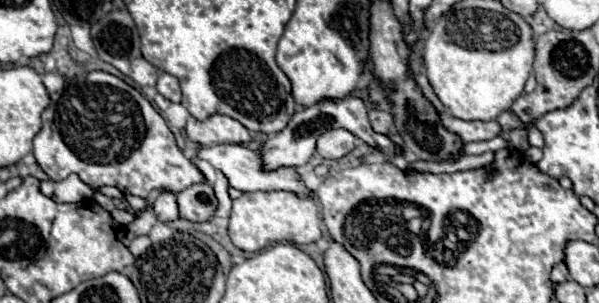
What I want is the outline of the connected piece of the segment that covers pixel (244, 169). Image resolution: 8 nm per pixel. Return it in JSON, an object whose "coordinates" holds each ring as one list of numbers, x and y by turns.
{"coordinates":[[222,143,222,145,204,147,198,153,198,157,206,159,212,167,220,169,226,175,226,179,230,181,230,187,234,187,238,191,290,191,290,193,294,193,298,197,312,195,312,191,304,185,304,181,300,179,300,175,296,173,296,169,282,167,282,169,266,171,266,169,262,169,262,155,258,151,252,151,252,149,244,147,244,145]]}

